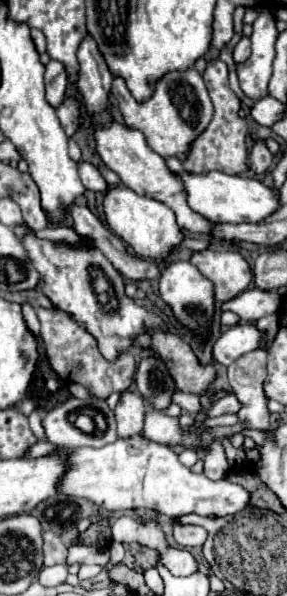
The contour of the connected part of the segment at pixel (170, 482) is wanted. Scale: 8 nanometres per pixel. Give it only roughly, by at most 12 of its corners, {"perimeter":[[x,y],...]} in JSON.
{"perimeter":[[144,437],[70,449],[64,495],[226,517],[250,493]]}

